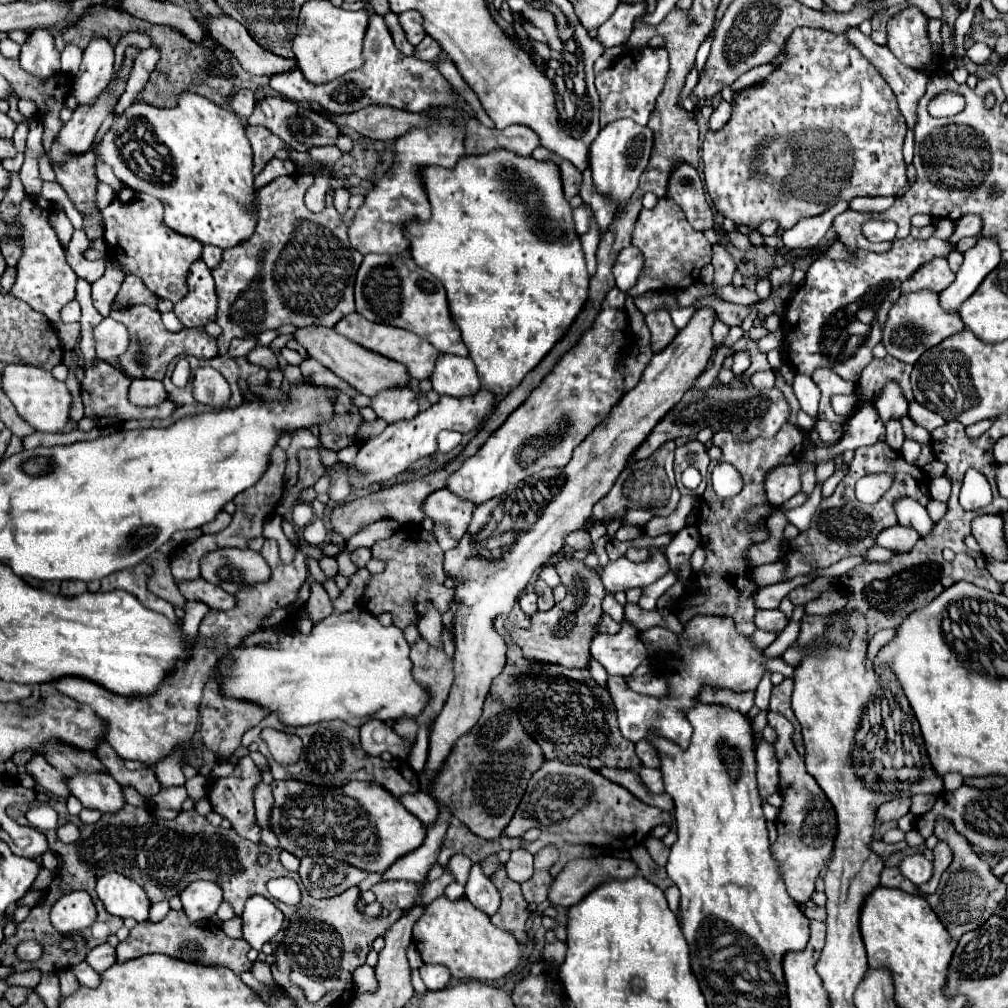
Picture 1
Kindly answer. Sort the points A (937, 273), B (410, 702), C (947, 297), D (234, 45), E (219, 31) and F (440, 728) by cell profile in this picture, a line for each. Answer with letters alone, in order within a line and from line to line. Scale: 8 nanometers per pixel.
A
B
C
D E
F

